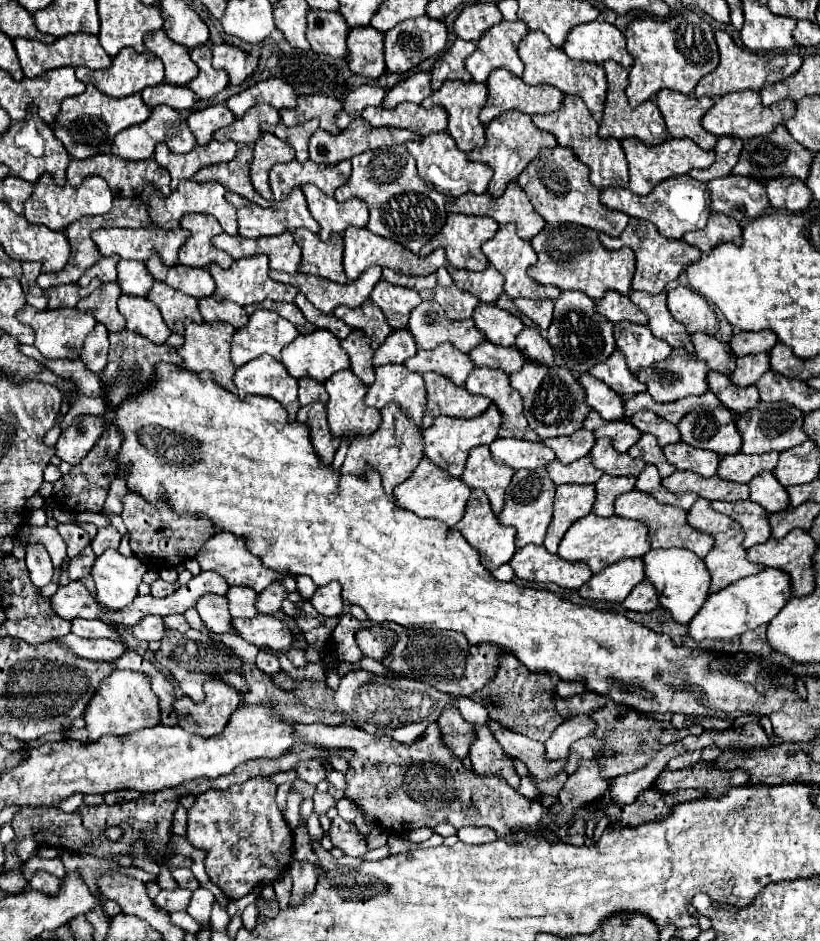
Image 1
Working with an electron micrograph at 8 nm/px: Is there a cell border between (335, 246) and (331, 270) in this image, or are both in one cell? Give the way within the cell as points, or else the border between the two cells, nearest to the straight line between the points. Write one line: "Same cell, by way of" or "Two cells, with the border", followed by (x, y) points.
Same cell, by way of (328, 260)

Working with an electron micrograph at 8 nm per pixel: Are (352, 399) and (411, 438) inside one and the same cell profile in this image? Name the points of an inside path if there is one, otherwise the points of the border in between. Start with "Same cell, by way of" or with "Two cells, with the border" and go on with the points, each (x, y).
Two cells, with the border (353, 439), (361, 438), (362, 436), (373, 435), (374, 432), (377, 432), (378, 428), (380, 427), (380, 424), (382, 423), (381, 411)

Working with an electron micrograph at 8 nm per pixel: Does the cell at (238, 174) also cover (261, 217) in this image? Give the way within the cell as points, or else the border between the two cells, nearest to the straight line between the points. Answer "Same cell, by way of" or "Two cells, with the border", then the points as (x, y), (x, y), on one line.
Two cells, with the border (227, 191), (239, 194), (266, 208), (269, 208), (272, 202)

